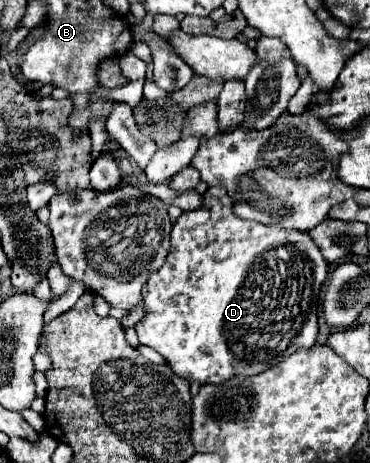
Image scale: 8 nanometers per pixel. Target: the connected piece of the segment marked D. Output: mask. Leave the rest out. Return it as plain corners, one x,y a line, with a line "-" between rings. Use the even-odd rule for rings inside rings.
219,186
219,188
209,188
205,194
205,206
201,206
201,210
191,210
191,212
183,212
179,216
179,220
175,222
173,230
171,230
171,250
167,254
167,260
163,264
163,268
159,268
157,272
151,274
147,286
147,298
143,300
145,304
145,318
141,318
141,322
135,326
139,342
157,350
167,366
173,370
173,374
177,374
179,378
183,378
187,384
197,382
197,384
221,384
227,382
231,376
243,376
243,378
251,378
257,376
265,370
269,370
271,366
275,366
277,362
281,362
285,356
293,354
299,348
311,348
315,344
317,338
317,298
319,298
319,288
327,278
327,270
329,264
325,262
325,258
321,256
319,248
315,246
315,242
299,230
283,230
279,226
265,226
253,220
243,220
237,218
231,210
231,198
227,196
227,192

